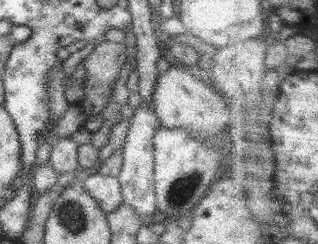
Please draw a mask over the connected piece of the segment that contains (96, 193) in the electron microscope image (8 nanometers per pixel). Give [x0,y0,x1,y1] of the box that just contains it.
[81,171,124,215]

